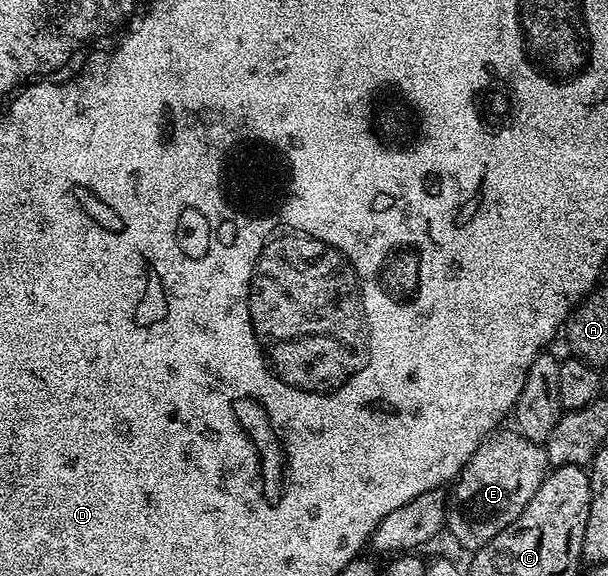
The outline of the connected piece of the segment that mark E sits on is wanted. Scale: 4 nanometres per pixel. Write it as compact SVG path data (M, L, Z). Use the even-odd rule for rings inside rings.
M513 429L493 432L459 473L454 492L449 492L445 530L460 546L467 547L467 552L477 551L524 513L547 474L545 446L528 441Z

